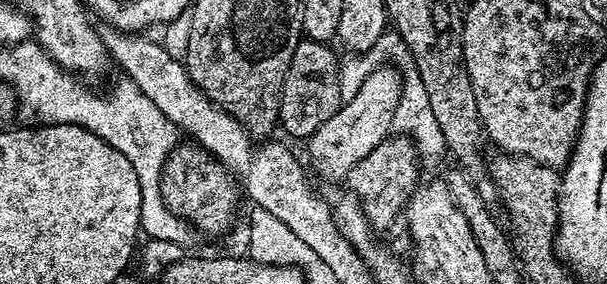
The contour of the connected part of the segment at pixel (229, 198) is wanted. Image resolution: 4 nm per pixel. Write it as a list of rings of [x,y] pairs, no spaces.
[[[190,141],[175,147],[166,158],[160,177],[160,193],[170,212],[191,223],[199,232],[207,231],[210,235],[222,235],[233,225],[238,195],[240,199],[240,187],[231,172]]]

